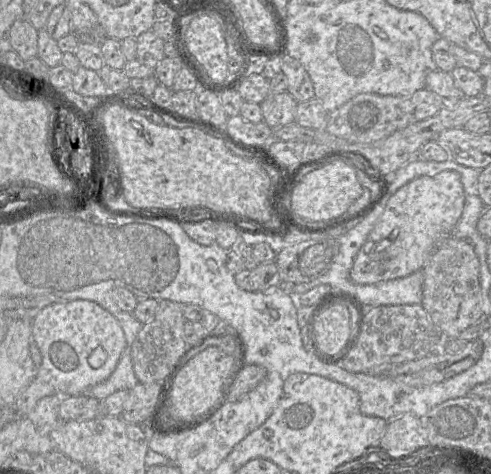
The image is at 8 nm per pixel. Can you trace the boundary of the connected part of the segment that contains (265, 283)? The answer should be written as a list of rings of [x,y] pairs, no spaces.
[[[275,261],[259,263],[254,269],[243,269],[234,275],[234,279],[239,288],[250,292],[264,291],[281,283]]]

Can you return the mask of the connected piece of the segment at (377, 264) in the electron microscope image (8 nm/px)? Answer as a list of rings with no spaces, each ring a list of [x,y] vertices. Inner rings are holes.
[[[444,170],[405,184],[389,198],[378,223],[360,248],[350,271],[351,280],[368,285],[421,270],[440,244],[454,234],[464,205],[464,188],[456,171]]]

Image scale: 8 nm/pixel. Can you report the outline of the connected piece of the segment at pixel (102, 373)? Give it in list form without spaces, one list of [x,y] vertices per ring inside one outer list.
[[[90,300],[56,302],[43,308],[32,321],[32,340],[37,344],[42,363],[30,384],[18,395],[14,406],[17,416],[26,416],[46,396],[76,396],[107,379],[116,368],[126,347],[124,331],[105,308]]]

